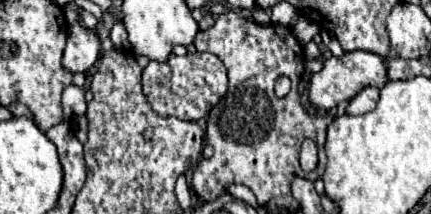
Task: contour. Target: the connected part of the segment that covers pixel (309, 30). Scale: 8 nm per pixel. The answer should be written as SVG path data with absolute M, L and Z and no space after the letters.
M298 18L298 22L292 26L292 30L294 30L294 34L302 46L306 46L320 32L318 24L308 20L308 18Z

